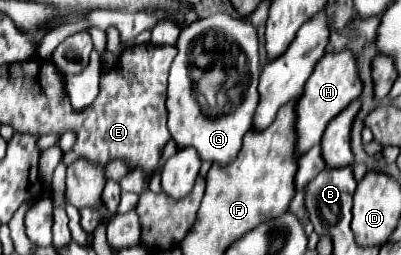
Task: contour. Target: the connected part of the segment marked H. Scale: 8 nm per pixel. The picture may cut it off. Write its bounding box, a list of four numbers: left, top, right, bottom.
[296,51,360,155]

